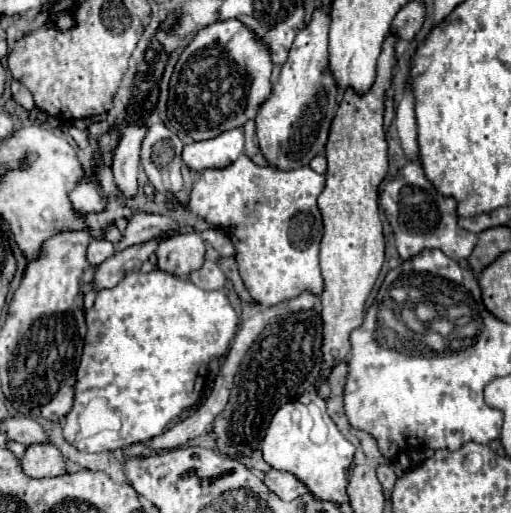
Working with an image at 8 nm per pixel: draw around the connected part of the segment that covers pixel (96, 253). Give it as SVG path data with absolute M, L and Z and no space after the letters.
M93 239L91 243L89 243L89 247L87 247L87 261L93 265L93 267L97 267L97 265L101 265L107 257L111 257L115 253L115 249L113 249L113 245L107 241L107 239Z

